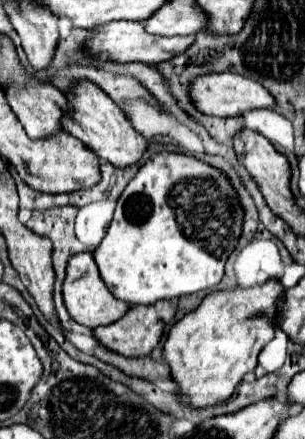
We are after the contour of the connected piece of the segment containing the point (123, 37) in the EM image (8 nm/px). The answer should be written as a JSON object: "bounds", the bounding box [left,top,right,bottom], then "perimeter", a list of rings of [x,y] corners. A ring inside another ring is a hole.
{"bounds":[87,22,195,64],"perimeter":[[[109,22],[107,26],[95,28],[93,38],[87,42],[89,50],[99,54],[101,60],[117,60],[117,62],[147,62],[147,64],[159,64],[165,60],[171,60],[179,54],[183,54],[191,44],[195,42],[195,36],[173,36],[163,38],[149,34],[145,30],[143,22]]]}

